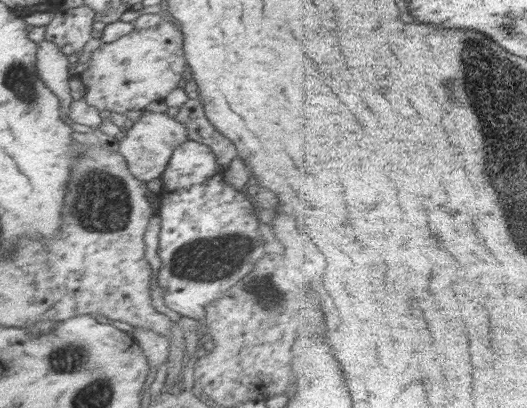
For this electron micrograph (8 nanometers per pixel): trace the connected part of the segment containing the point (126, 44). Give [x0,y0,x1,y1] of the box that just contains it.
[78,18,187,115]

